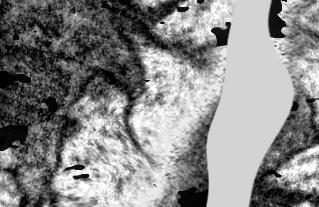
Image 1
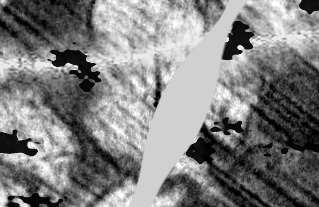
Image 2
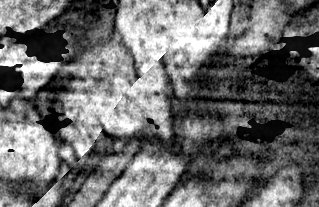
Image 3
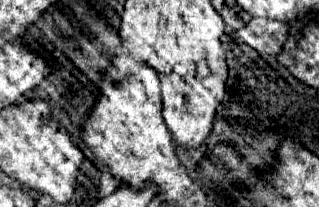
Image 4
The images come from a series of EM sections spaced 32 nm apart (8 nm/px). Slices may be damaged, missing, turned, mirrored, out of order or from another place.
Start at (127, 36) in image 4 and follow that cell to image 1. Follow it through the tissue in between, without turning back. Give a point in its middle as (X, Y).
(121, 191)

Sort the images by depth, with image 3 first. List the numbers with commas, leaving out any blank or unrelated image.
3, 1, 2, 4

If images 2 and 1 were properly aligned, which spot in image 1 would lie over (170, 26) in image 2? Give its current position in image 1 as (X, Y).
(106, 185)

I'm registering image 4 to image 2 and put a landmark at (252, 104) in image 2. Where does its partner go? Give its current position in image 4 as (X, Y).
(216, 97)

